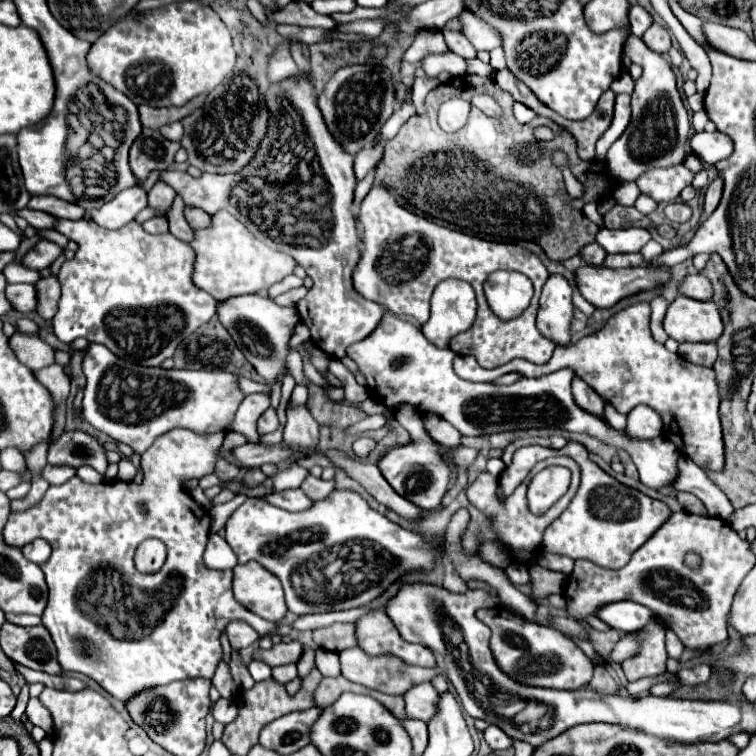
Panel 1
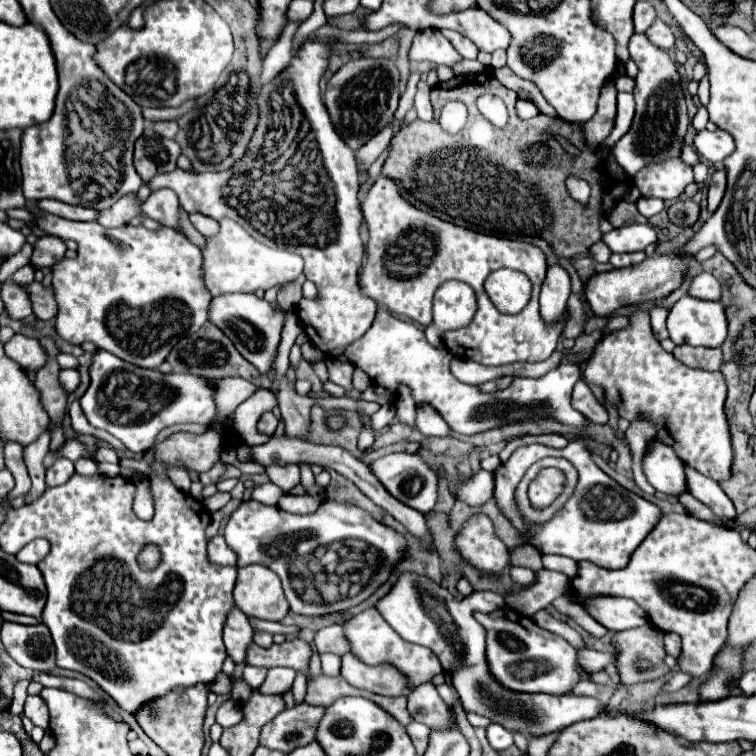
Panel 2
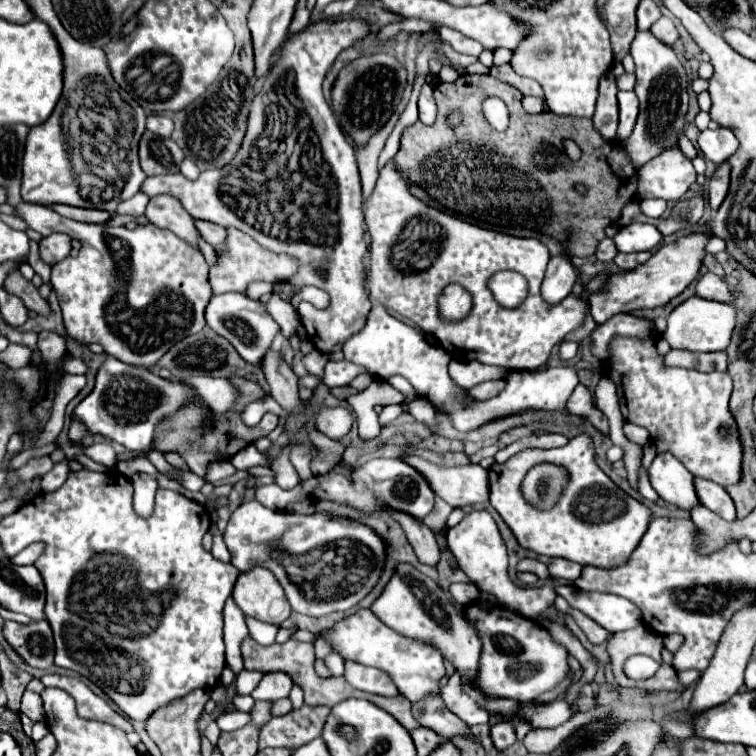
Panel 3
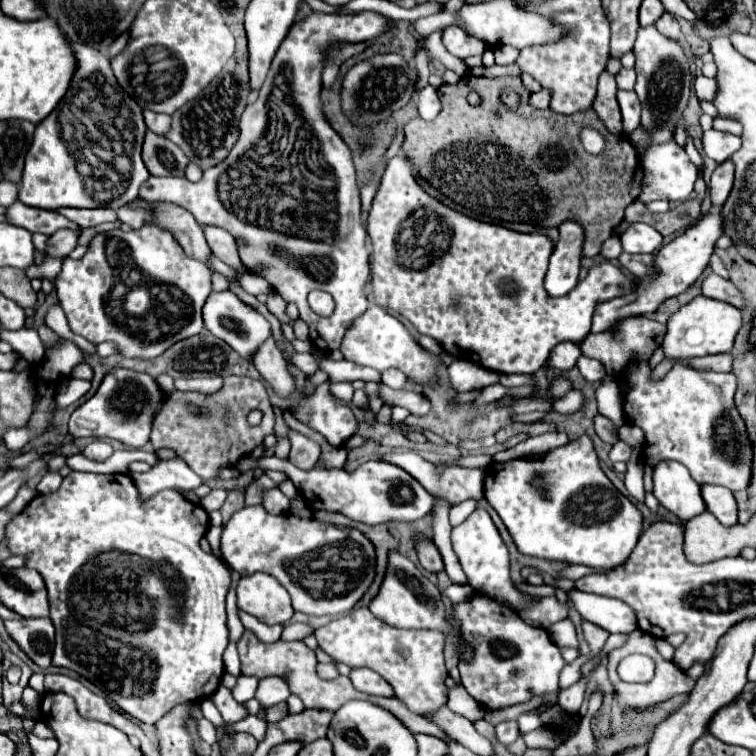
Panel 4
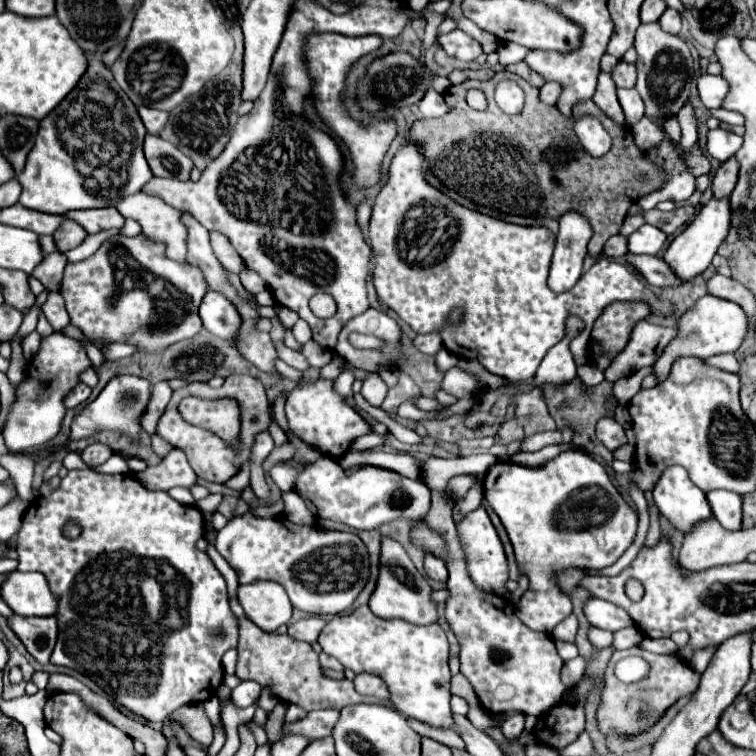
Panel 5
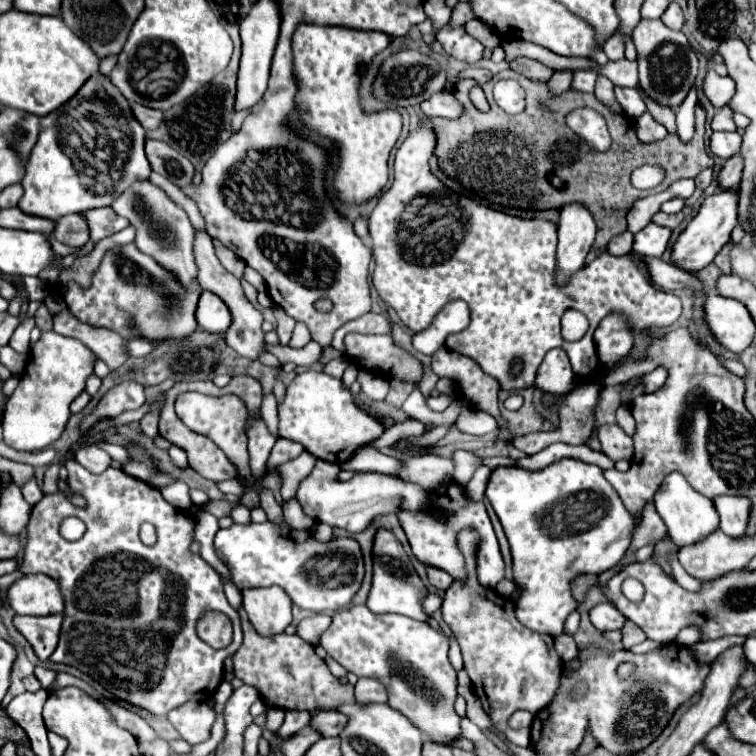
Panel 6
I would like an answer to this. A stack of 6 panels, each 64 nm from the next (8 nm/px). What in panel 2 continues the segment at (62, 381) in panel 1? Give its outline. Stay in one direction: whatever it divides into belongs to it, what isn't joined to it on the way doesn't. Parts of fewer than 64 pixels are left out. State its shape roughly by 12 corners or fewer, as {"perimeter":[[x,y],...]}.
{"perimeter":[[40,338],[48,362],[36,372],[36,388],[54,422],[50,450],[64,444],[62,420],[68,392],[60,384],[56,346]]}

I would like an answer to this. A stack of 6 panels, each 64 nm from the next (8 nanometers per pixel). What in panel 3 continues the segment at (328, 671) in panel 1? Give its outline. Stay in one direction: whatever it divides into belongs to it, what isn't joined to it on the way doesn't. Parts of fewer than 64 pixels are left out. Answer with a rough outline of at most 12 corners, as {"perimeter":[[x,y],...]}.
{"perimeter":[[328,654],[324,664],[332,676],[344,674],[344,660],[338,654]]}

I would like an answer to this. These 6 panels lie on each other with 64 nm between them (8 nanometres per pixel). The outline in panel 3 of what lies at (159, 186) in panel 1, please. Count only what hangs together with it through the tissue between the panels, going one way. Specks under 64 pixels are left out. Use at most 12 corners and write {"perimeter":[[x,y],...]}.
{"perimeter":[[170,194],[150,198],[146,218],[198,246],[194,218]]}

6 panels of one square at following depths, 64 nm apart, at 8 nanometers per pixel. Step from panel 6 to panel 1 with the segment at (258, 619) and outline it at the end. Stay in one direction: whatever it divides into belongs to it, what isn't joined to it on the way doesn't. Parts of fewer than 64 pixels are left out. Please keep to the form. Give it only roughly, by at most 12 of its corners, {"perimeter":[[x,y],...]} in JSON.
{"perimeter":[[258,562],[234,566],[232,590],[264,620],[288,612],[280,580]]}

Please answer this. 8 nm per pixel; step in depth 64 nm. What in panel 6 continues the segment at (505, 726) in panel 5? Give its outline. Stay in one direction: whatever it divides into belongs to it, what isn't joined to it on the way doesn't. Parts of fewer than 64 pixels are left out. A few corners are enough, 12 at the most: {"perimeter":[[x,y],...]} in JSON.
{"perimeter":[[518,710],[510,716],[508,726],[528,728],[532,724],[532,714]]}

